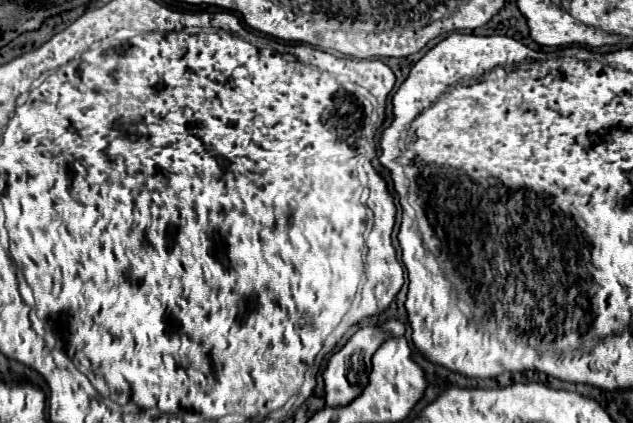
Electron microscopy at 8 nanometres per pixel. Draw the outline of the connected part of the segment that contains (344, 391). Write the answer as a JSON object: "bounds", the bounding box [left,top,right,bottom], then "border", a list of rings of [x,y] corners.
{"bounds":[322,318,404,406],"border":[[[390,318],[382,324],[376,324],[376,326],[366,326],[366,328],[360,328],[330,360],[328,360],[328,366],[326,370],[322,372],[322,378],[324,378],[324,390],[326,390],[326,406],[348,406],[352,400],[356,400],[364,386],[368,384],[368,376],[372,372],[372,356],[374,352],[378,350],[378,346],[390,338],[390,336],[404,336],[404,322],[398,320],[398,318]]]}

